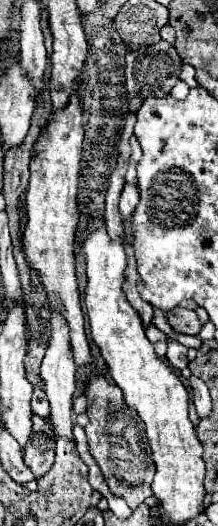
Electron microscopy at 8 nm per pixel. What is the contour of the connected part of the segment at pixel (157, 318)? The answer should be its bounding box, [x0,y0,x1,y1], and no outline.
[152,309,175,341]

